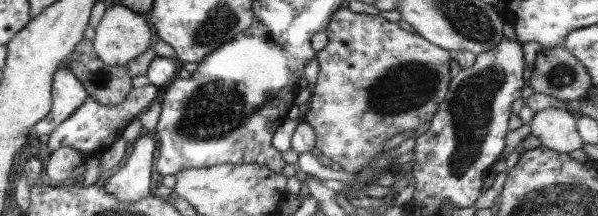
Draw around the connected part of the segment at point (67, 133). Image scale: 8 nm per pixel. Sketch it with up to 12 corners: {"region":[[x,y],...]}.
{"region":[[135,87],[107,106],[87,100],[50,134],[48,147],[103,155],[159,89]]}

